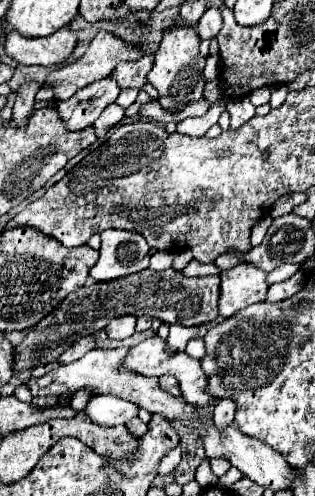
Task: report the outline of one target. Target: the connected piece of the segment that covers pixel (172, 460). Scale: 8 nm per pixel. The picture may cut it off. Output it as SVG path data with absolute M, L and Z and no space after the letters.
M177 444L175 448L171 448L171 452L169 452L167 456L163 456L163 460L161 460L161 464L159 464L159 474L165 476L165 474L173 472L173 468L179 464L179 460L181 460L181 448L179 448L179 444Z

